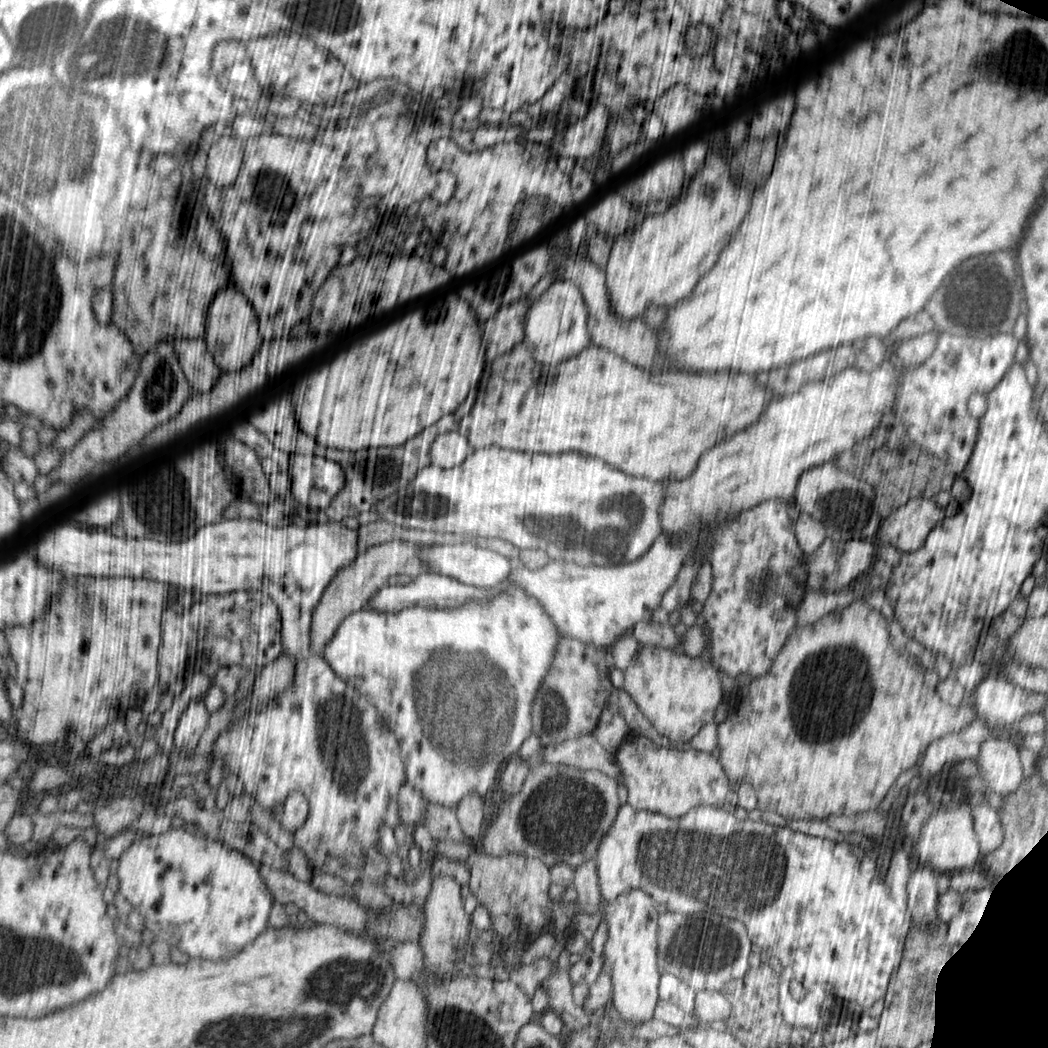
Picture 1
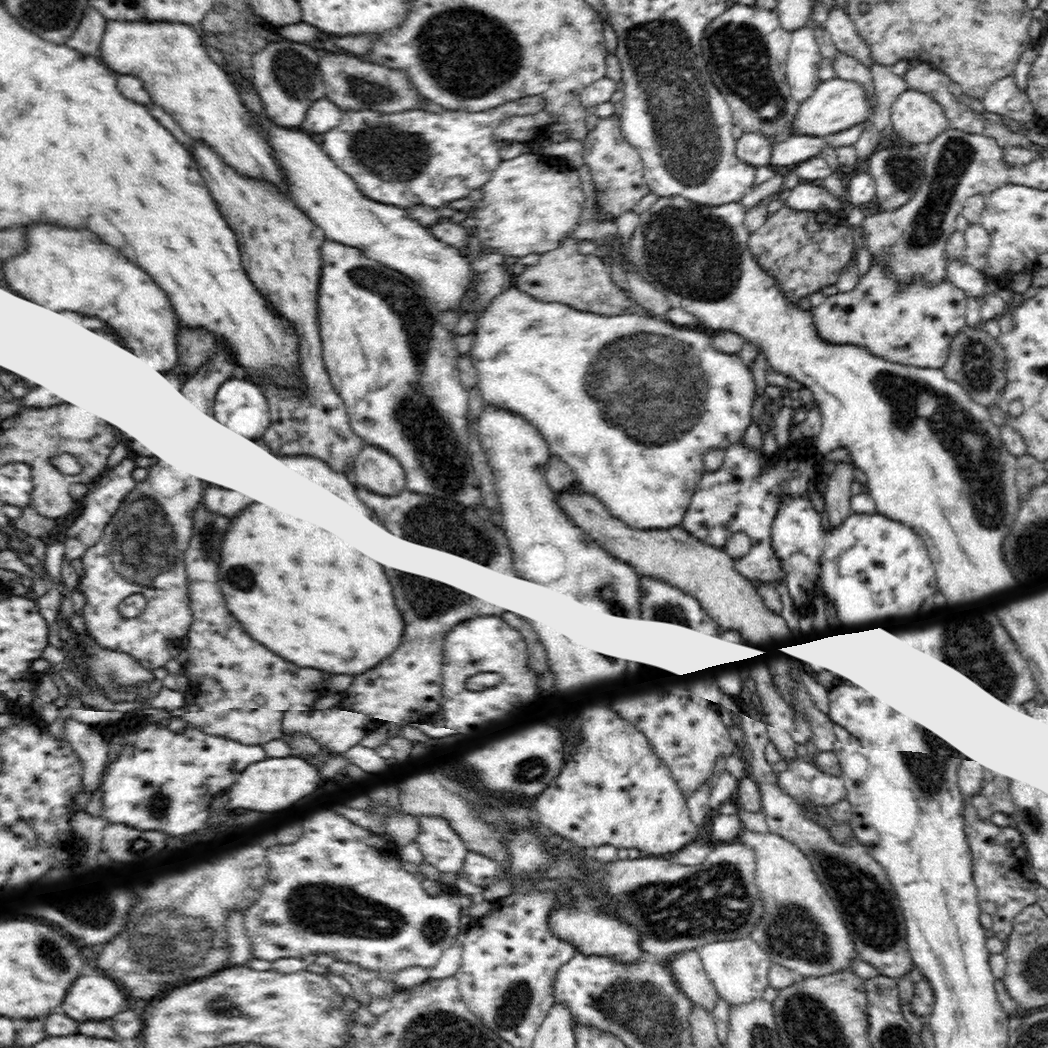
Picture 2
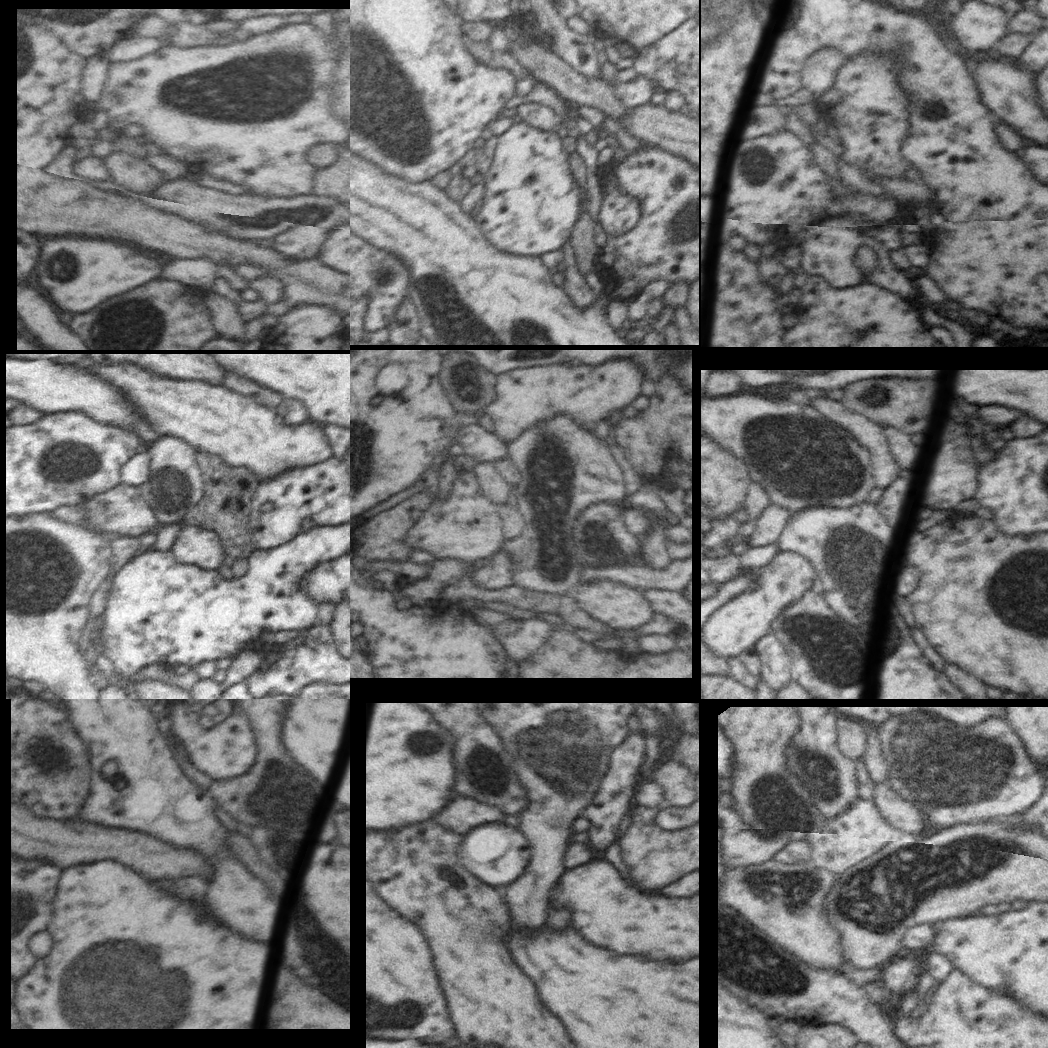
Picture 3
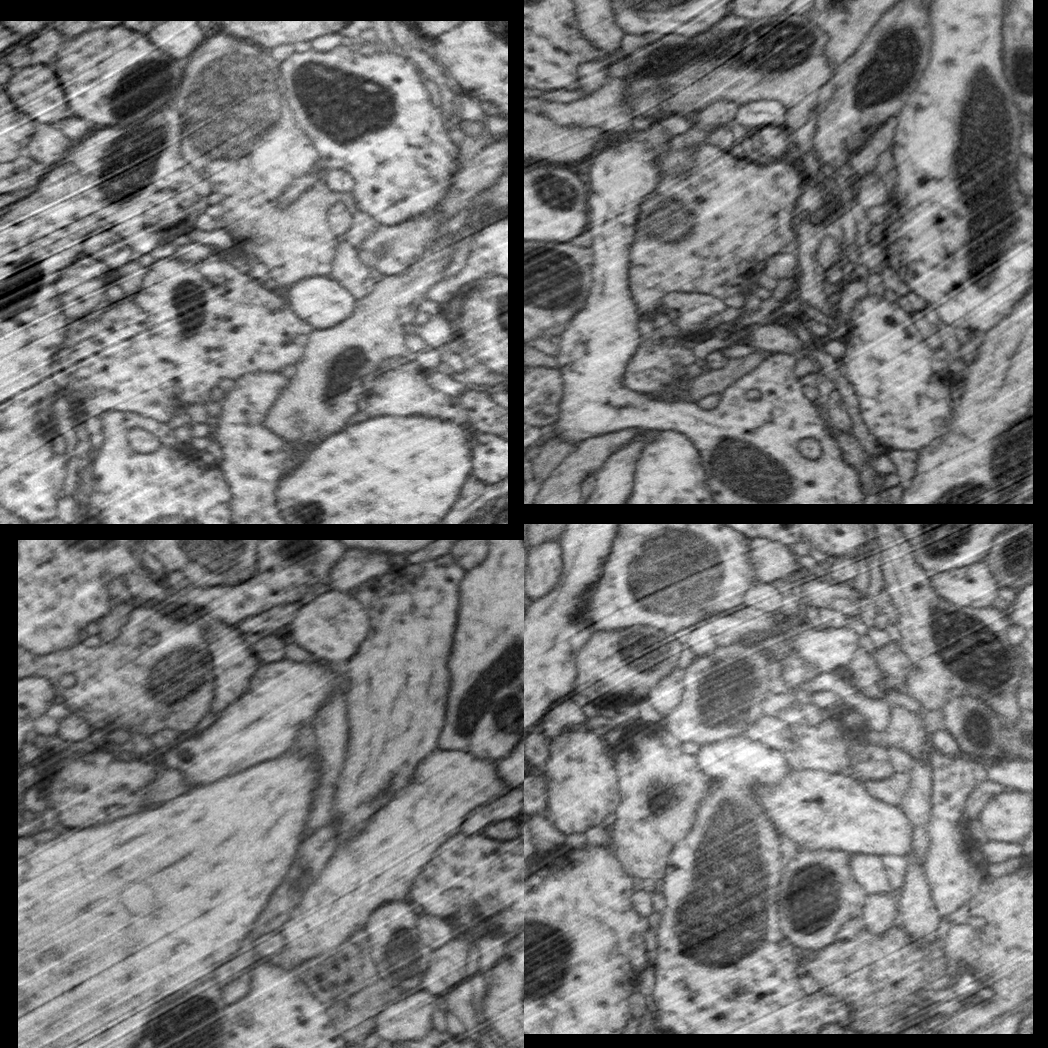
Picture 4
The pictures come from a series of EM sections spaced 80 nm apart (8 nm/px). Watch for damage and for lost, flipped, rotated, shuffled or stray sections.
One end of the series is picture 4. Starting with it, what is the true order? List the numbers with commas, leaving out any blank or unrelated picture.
4, 1, 3, 2

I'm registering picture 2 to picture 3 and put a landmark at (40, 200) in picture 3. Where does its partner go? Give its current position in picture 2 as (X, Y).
(516, 844)

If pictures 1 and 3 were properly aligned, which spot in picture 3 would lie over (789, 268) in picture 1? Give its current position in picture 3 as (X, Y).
(661, 1014)

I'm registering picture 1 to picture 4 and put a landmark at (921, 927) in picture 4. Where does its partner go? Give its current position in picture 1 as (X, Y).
(709, 1045)

